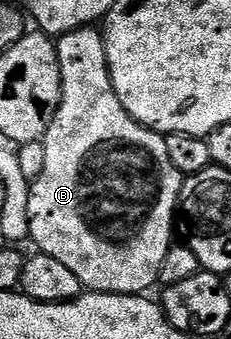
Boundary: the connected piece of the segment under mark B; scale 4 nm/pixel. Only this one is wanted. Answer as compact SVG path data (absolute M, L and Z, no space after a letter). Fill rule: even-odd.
M84 24L78 30L69 30L67 34L57 35L58 63L60 64L60 76L62 77L62 102L58 105L49 128L46 129L44 139L44 172L40 172L38 178L30 184L28 196L28 224L30 225L31 243L35 242L41 253L52 256L52 260L60 260L60 264L66 265L76 280L87 291L95 294L141 294L150 292L153 286L159 285L160 264L164 264L164 256L168 256L170 247L175 241L174 222L176 226L176 211L178 197L182 191L184 175L172 168L172 160L168 157L168 148L163 135L157 130L149 130L141 126L131 114L120 104L120 96L116 96L116 88L110 79L110 69L106 63L106 45L102 39L102 30L93 25Z

